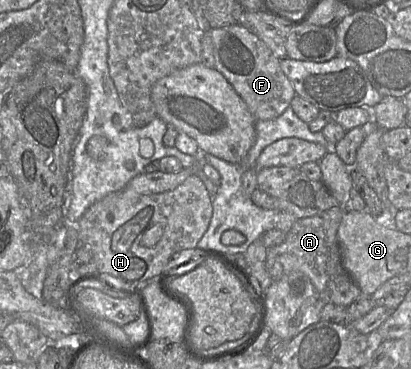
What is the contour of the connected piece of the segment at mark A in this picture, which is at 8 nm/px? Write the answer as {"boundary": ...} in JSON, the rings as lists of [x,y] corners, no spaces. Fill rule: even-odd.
{"boundary":[[[336,206],[315,216],[297,219],[283,243],[267,248],[266,268],[272,280],[279,280],[292,271],[300,271],[310,278],[325,303],[348,307],[361,297],[366,297],[342,263],[337,233],[344,213],[342,206]]]}

